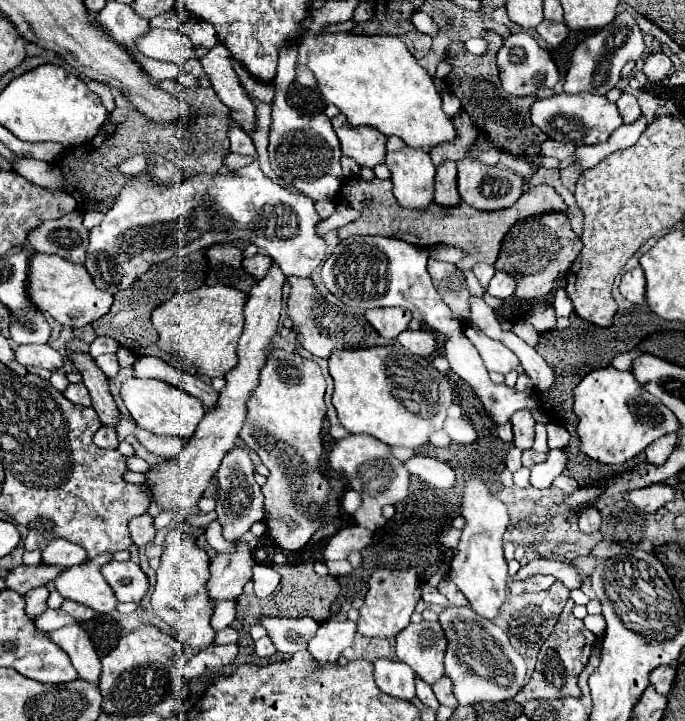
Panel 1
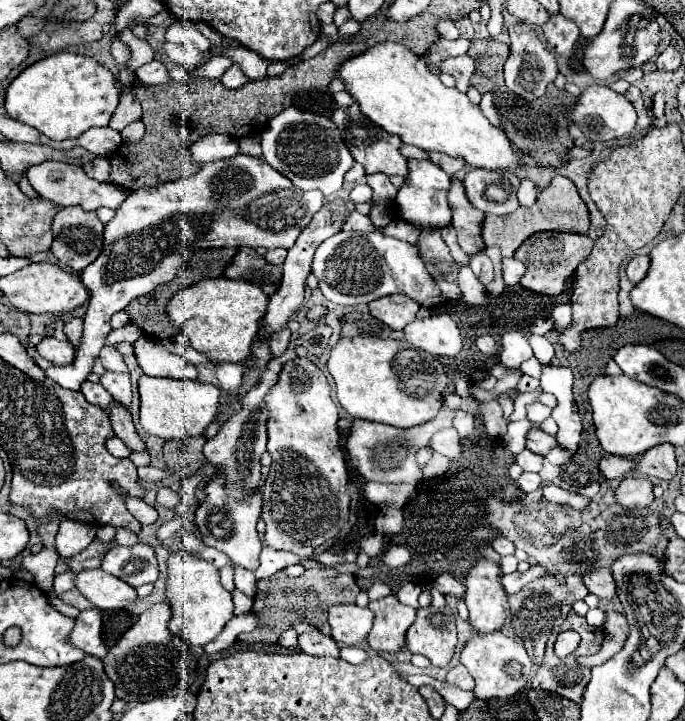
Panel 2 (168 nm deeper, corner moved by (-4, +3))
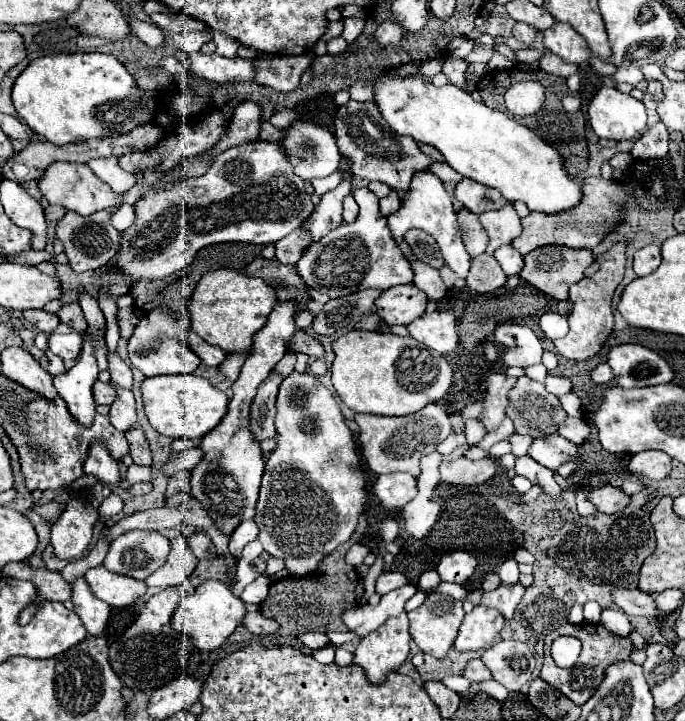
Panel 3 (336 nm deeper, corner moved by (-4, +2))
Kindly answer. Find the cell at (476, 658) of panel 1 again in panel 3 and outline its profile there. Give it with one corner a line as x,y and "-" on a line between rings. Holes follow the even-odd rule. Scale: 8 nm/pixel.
497,641
483,653
481,661
487,665
493,679
507,687
507,691
519,691
535,671
533,653
519,641

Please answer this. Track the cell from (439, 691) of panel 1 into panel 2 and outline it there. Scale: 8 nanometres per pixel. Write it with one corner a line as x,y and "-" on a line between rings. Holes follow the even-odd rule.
459,664
459,666
455,666
455,668
451,668
447,672
447,682
457,684
463,690
473,690
475,688
475,680
473,680
473,676
469,674
469,670
463,664

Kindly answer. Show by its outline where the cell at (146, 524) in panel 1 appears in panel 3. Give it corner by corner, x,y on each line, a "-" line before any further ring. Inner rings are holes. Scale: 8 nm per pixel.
93,445
91,447
91,453
89,453
89,459
85,461
85,473
87,475
95,475
101,483
107,483
107,485
117,485
121,483
121,473
119,473
119,467
117,463
109,457
107,449
103,445

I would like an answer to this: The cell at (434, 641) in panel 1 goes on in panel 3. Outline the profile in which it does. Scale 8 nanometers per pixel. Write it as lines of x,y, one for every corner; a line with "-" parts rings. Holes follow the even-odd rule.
429,595
419,609
409,611
415,645
427,655
445,659
455,643
463,615
463,603
453,601
449,595

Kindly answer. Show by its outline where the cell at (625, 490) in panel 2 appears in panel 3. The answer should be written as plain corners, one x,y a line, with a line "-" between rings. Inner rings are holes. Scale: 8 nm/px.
613,485
593,489
589,493
589,499
597,505
597,511
601,513
617,513
629,507
631,503
631,495
621,491
621,487
613,487

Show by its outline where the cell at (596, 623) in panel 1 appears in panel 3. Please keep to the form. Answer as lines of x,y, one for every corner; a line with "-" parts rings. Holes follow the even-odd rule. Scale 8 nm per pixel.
603,609
599,623
622,637
626,637
633,631
633,626
630,624
627,615
623,611
615,611
615,609

